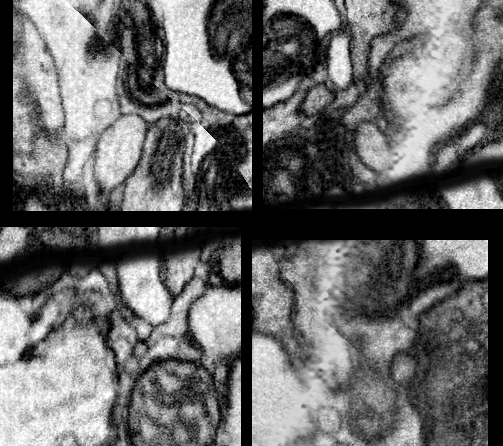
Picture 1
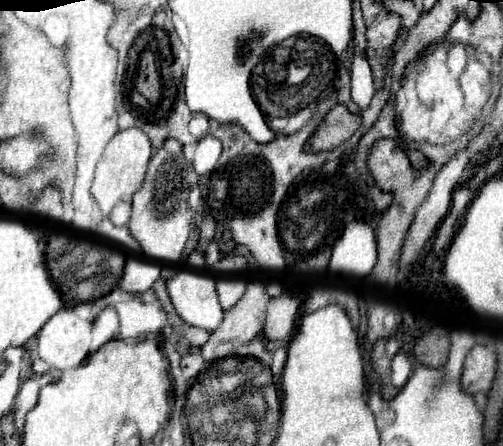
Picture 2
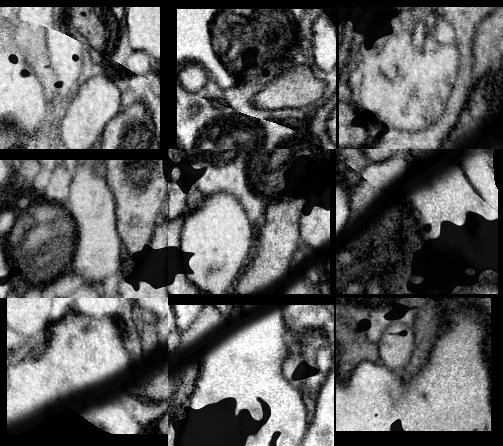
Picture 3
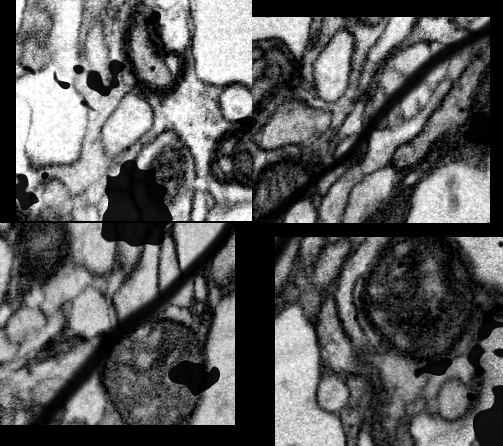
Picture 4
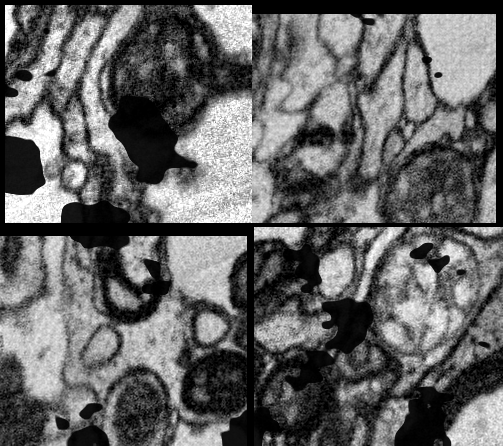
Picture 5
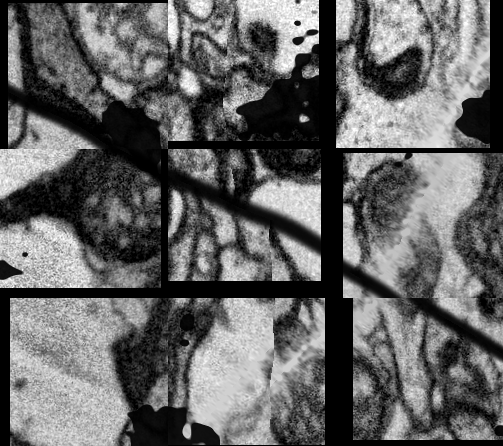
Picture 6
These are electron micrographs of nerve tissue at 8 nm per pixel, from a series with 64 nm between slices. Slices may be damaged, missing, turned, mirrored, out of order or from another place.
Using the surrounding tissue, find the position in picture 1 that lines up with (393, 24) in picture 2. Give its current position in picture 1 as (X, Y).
(371, 4)

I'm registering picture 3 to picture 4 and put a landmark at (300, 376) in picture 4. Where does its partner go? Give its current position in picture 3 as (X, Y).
(264, 346)

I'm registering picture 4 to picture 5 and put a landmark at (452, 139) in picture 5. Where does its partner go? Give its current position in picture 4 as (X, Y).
(178, 311)

